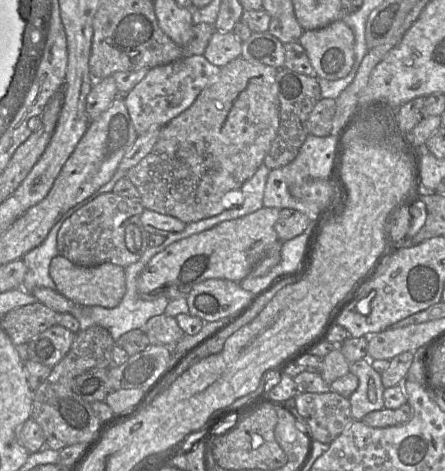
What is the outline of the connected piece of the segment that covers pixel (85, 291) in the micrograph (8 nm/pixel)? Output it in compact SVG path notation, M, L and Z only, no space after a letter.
M57 255L51 260L49 274L56 285L56 291L81 306L114 308L126 293L125 269L112 263L97 266L78 266L67 258Z

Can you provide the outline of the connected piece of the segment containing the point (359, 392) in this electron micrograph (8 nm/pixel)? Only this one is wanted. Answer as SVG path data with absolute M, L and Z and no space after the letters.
M368 358L349 364L350 372L358 378L358 387L348 398L351 415L354 420L361 420L372 411L384 408L381 375L371 365Z

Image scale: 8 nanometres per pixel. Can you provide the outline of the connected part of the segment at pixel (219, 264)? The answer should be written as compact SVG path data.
M265 207L243 217L221 222L211 229L178 240L154 255L137 280L139 296L151 300L165 296L169 300L185 298L198 283L208 279L226 279L239 283L278 241L274 225L280 210Z

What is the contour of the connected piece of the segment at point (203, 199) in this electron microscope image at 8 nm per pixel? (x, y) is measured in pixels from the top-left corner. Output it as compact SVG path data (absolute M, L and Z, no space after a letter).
M239 57L221 68L219 78L205 88L189 108L162 126L151 152L125 174L138 189L144 208L176 217L186 224L216 216L225 209L225 198L255 174L277 134L277 70Z

